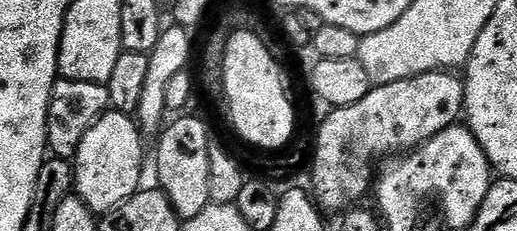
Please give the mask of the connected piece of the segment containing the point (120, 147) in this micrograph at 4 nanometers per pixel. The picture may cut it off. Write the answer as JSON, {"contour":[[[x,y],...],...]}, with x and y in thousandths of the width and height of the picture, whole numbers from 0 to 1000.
{"contour":[[[222,481],[197,494],[159,584],[143,684],[143,835],[180,926],[211,922],[273,814],[279,623],[280,597],[261,519],[246,489]]]}

